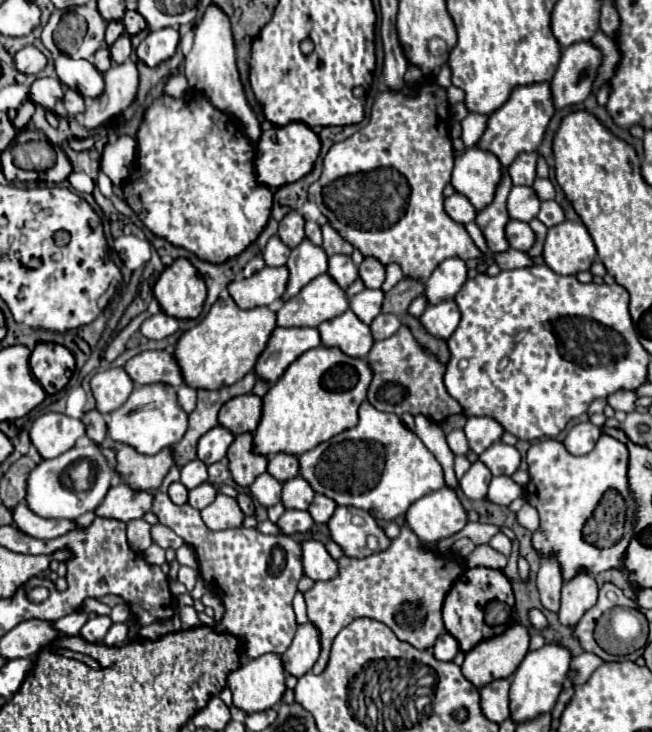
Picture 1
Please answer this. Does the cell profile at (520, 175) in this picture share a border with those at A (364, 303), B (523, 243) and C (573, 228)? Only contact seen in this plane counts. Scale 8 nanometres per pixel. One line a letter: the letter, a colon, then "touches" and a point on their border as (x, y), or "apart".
A: apart
B: apart
C: apart

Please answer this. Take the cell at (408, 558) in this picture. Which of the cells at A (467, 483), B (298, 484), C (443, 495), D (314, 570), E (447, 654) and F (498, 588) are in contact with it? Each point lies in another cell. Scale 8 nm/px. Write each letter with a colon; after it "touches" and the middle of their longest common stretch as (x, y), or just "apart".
A: apart
B: apart
C: touches (416, 534)
D: touches (331, 579)
E: touches (438, 638)
F: touches (444, 599)

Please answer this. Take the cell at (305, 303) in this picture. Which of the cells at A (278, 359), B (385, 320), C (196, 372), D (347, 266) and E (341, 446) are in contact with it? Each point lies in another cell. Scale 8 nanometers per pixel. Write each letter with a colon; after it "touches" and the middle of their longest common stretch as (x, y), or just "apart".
A: touches (297, 326)
B: apart
C: touches (276, 317)
D: touches (335, 281)
E: apart

